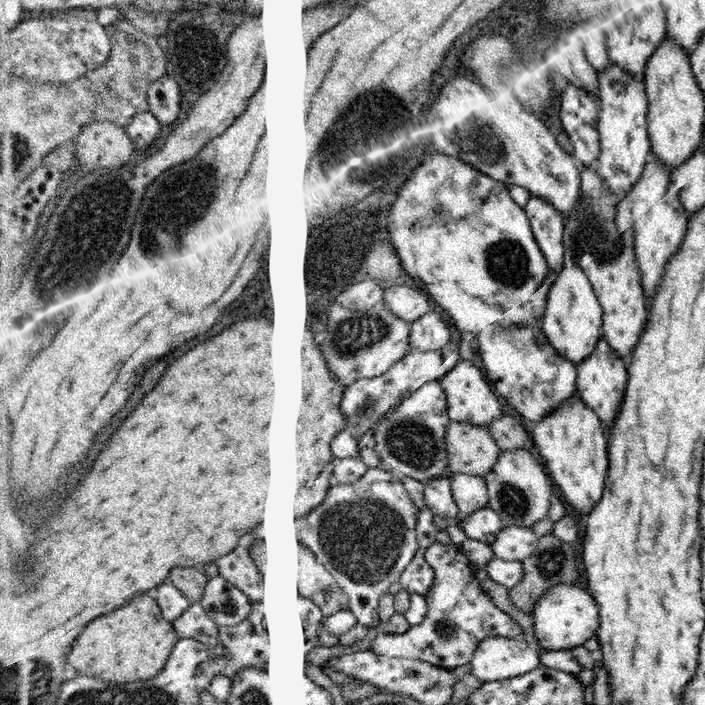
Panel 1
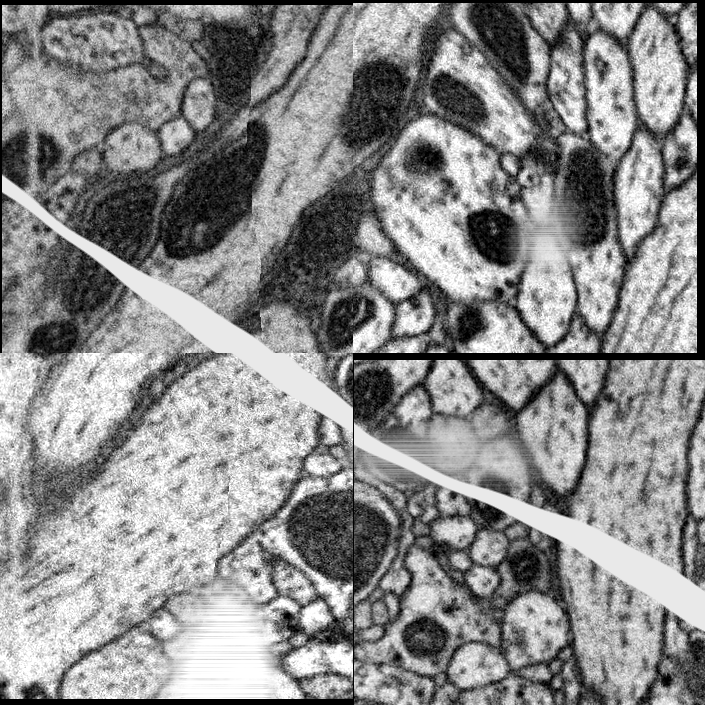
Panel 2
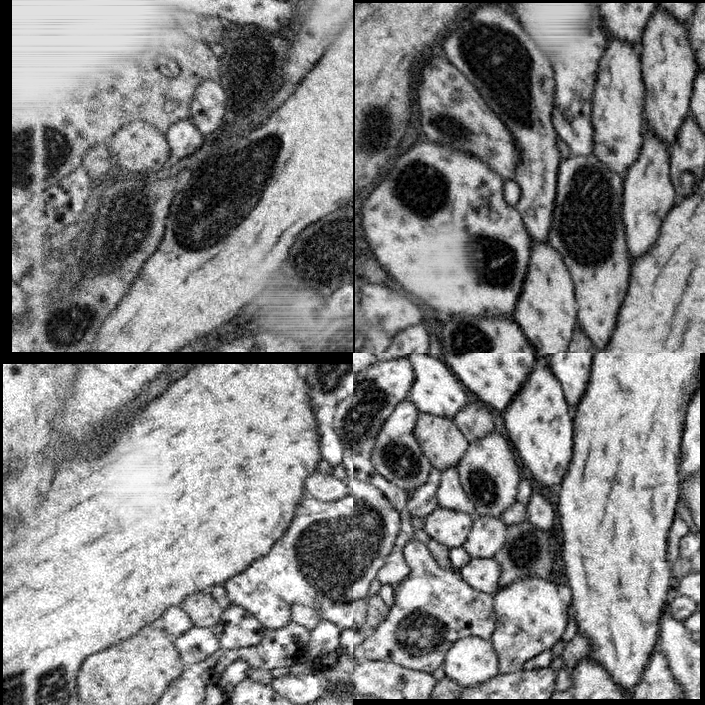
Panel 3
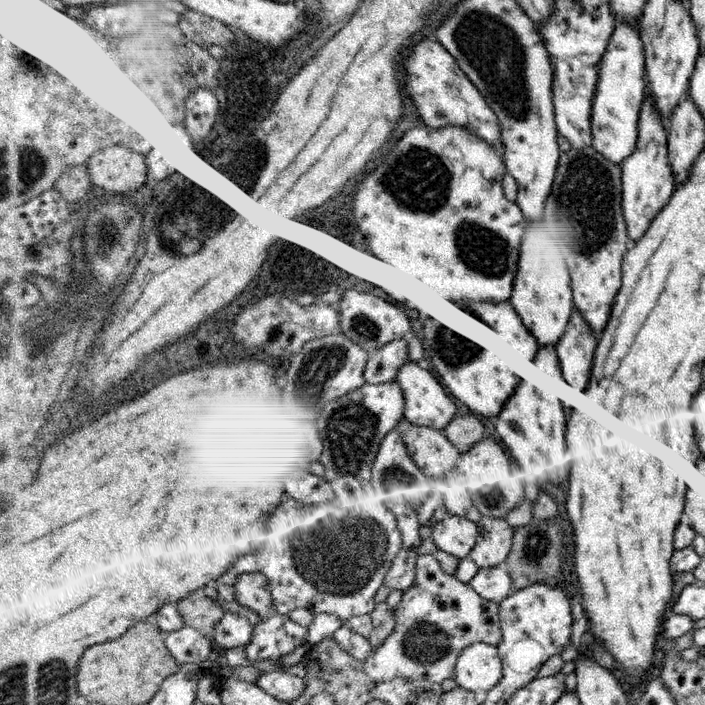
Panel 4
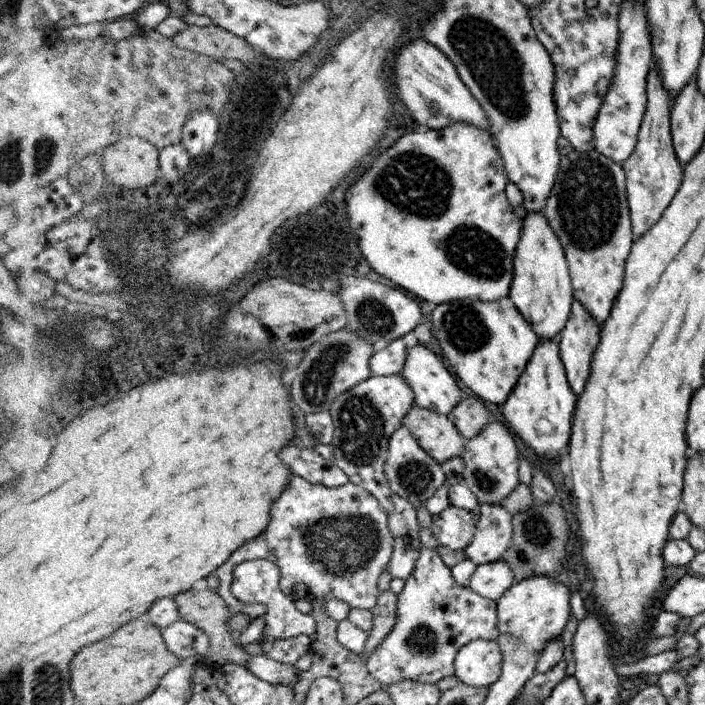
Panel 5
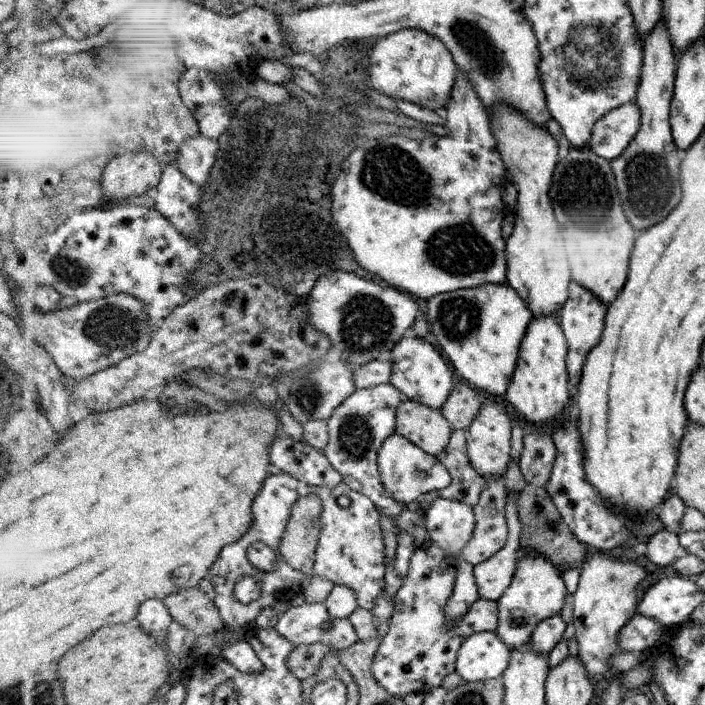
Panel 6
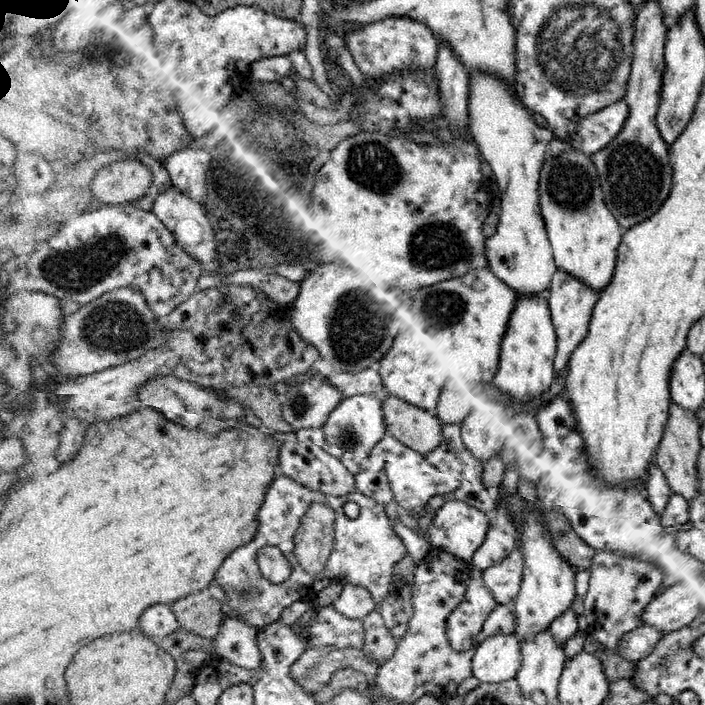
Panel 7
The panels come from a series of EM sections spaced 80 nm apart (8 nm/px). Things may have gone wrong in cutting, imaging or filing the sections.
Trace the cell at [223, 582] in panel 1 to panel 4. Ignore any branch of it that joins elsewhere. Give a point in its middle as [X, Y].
[236, 631]

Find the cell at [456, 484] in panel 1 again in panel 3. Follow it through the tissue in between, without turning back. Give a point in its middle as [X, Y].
[452, 495]

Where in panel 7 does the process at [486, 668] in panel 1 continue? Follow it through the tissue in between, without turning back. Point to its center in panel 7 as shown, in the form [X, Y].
[498, 661]

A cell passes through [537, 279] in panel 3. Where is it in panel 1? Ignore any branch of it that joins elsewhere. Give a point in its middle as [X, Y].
[574, 325]

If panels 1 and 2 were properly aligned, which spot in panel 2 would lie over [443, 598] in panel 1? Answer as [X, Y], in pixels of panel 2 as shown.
[417, 605]

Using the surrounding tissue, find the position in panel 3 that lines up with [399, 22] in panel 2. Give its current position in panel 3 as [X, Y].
[395, 55]

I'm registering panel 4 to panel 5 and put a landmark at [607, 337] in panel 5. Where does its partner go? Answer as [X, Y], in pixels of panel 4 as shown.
[605, 335]

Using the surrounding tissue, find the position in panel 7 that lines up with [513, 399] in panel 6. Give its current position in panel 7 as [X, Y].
[499, 396]

